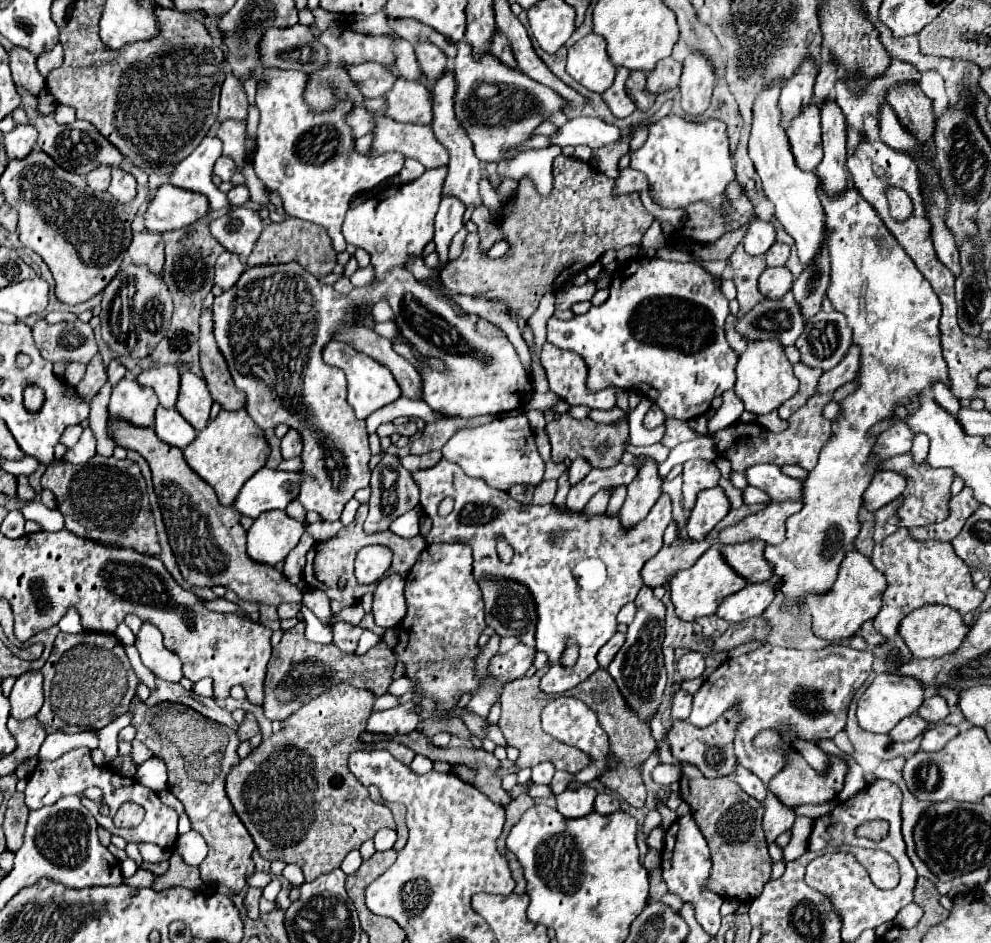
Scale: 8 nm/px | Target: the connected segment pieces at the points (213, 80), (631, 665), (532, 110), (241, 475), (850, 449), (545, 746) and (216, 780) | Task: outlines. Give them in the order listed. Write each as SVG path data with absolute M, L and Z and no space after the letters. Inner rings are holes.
M159 8L155 14L161 28L161 34L157 38L123 46L119 50L119 58L105 64L93 64L75 70L73 66L63 64L47 78L47 88L59 104L73 106L79 120L91 122L113 146L117 146L117 150L127 160L145 170L177 164L199 146L199 142L207 136L217 120L219 92L225 78L223 52L221 48L213 48L213 38L203 22L167 8Z
M643 586L635 598L637 614L635 620L627 628L627 638L621 650L615 654L609 664L609 674L623 692L623 698L631 710L639 714L639 720L651 720L663 702L663 690L667 684L667 672L663 666L663 636L665 636L665 606L661 600L653 598L653 590Z
M457 44L459 54L455 58L455 116L463 122L467 136L471 136L475 156L481 162L497 162L503 158L503 150L517 146L531 138L535 126L539 126L553 112L561 112L565 100L551 88L527 78L519 70L507 70L507 66L485 54L481 60L473 58L471 46Z
M221 410L215 420L211 420L197 438L183 448L187 464L217 492L217 498L223 506L231 506L241 486L251 478L259 468L265 466L269 456L269 446L263 438L263 430L251 422L247 410L227 412Z
M849 188L849 190L847 190L843 196L839 196L839 198L829 198L823 190L819 190L819 198L821 198L821 204L823 204L825 216L827 216L827 220L829 220L829 228L833 228L833 230L831 230L831 236L829 236L831 286L829 286L829 290L827 290L827 298L831 300L831 304L833 304L833 308L835 308L837 312L841 312L841 314L847 316L847 324L849 324L851 330L853 330L853 344L859 346L859 350L861 350L861 366L859 366L859 376L857 376L857 388L855 388L853 394L849 394L845 400L839 402L841 412L839 412L839 416L833 420L831 438L829 438L829 442L823 446L823 450L821 450L821 454L819 454L819 464L809 472L809 476L807 476L807 480L805 480L805 484L803 484L803 498L801 498L803 508L801 508L801 512L795 514L795 516L791 516L791 518L787 520L787 536L785 536L785 540L783 540L781 544L777 544L777 546L765 546L765 552L763 552L765 560L767 560L767 562L771 564L771 568L773 568L773 574L781 580L779 590L781 590L783 596L785 596L783 610L789 612L789 614L793 614L793 616L799 616L801 606L805 604L805 598L807 598L809 594L817 594L817 596L819 596L819 594L825 594L827 590L831 590L831 586L833 586L833 582L835 582L835 578L837 578L839 564L843 562L843 558L845 558L845 554L847 554L847 546L851 548L853 540L855 540L857 534L859 534L859 528L861 528L861 522L859 522L861 494L865 492L865 488L869 486L869 482L871 482L871 478L873 478L873 474L875 474L875 472L871 470L871 466L867 466L867 462L871 462L873 446L875 446L875 440L877 440L875 436L869 434L869 430L871 430L877 422L881 422L883 418L893 418L897 406L911 402L915 396L919 396L921 392L925 392L927 388L931 388L933 382L943 382L943 384L949 386L949 378L947 378L947 370L945 370L945 360L941 358L940 332L939 328L937 328L939 318L941 318L941 306L939 306L937 294L931 290L929 282L925 282L923 274L915 268L915 264L911 262L911 258L907 256L907 252L899 246L899 242L895 242L895 238L891 236L891 232L885 228L883 220L875 214L875 210L871 210L871 206L867 206L867 202L855 192L855 188Z
M549 662L546 667L538 670L533 674L533 678L519 678L519 680L513 680L505 686L505 692L501 696L501 718L499 718L499 728L505 736L505 740L509 742L509 746L517 748L519 750L519 758L515 762L515 768L517 770L523 770L523 768L533 768L541 762L551 762L557 770L565 770L569 774L577 774L579 770L583 770L591 760L587 758L585 752L581 750L571 750L571 746L565 746L561 744L559 740L547 736L541 728L541 710L553 700L553 696L549 694L543 694L541 688L539 688L539 680L541 676L549 669L551 663Z
M133 698L131 710L137 738L145 742L155 756L165 760L169 776L167 790L181 800L191 820L191 828L199 832L209 846L207 858L199 864L203 884L209 888L225 884L233 892L239 892L245 888L245 876L255 870L251 860L255 844L225 794L225 778L231 772L231 766L239 764L237 748L241 742L237 732L229 726L211 722L181 704L163 702L147 708L139 698Z

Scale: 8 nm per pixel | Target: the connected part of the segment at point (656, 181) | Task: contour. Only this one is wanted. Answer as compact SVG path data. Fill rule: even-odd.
M669 114L649 126L649 138L643 148L629 152L631 168L639 170L649 180L649 194L665 208L687 208L691 202L707 200L713 208L727 210L725 186L735 180L733 160L729 154L729 138L725 124L709 120L705 124L685 122Z

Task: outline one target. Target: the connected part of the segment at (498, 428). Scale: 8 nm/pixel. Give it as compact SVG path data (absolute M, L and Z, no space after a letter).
M525 414L495 418L489 424L481 424L475 428L459 428L447 444L441 448L443 458L459 464L465 474L477 476L487 482L487 486L509 492L513 484L531 484L537 486L543 480L545 464L535 446L535 434L529 426Z

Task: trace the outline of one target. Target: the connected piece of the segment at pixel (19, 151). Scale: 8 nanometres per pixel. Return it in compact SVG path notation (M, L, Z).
M17 124L13 132L5 134L5 148L9 158L27 158L27 154L35 148L37 130L33 126Z

